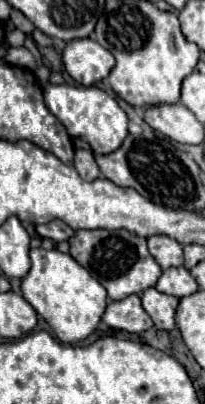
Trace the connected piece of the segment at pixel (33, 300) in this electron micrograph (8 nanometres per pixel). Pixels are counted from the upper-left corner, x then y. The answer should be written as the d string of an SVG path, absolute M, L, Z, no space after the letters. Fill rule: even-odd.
M30 250L32 268L22 278L22 296L48 322L58 340L74 344L88 338L100 324L106 310L106 288L92 278L70 254L60 250Z

